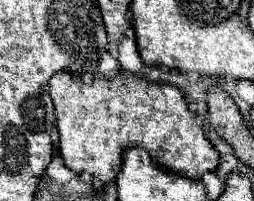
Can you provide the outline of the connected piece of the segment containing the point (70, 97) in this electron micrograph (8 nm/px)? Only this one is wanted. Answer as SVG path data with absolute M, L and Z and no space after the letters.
M118 70L114 76L94 78L90 84L80 82L68 72L58 72L50 78L48 86L54 102L56 126L60 130L60 154L64 158L64 164L72 172L88 172L92 178L98 178L98 182L102 184L114 182L116 174L120 172L120 154L132 146L146 148L158 166L170 172L184 174L188 178L198 180L202 178L204 172L218 168L220 162L218 152L204 136L204 130L198 124L196 114L190 112L184 92L172 84L148 82L144 76Z

